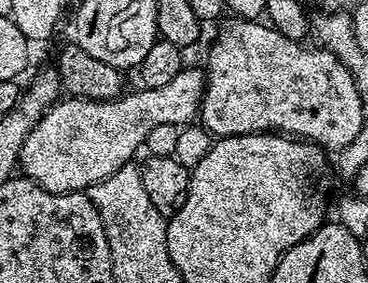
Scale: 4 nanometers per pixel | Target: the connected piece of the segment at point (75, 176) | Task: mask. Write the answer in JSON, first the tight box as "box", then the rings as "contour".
{"box":[19,65,205,193],"contour":[[[185,65],[178,77],[166,85],[129,90],[119,99],[61,98],[45,111],[26,137],[20,150],[19,170],[50,193],[87,192],[98,181],[106,181],[110,173],[118,173],[118,169],[133,162],[136,150],[143,148],[147,135],[157,125],[191,124],[200,114],[205,86],[205,72]]]}

